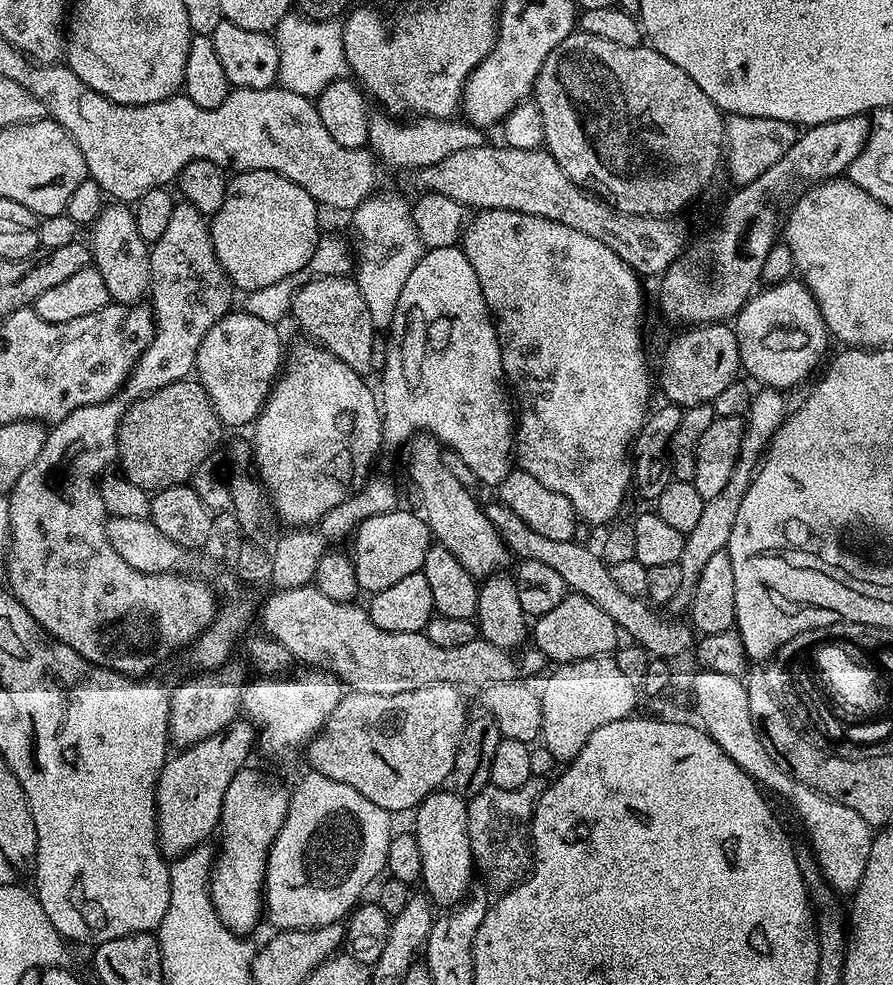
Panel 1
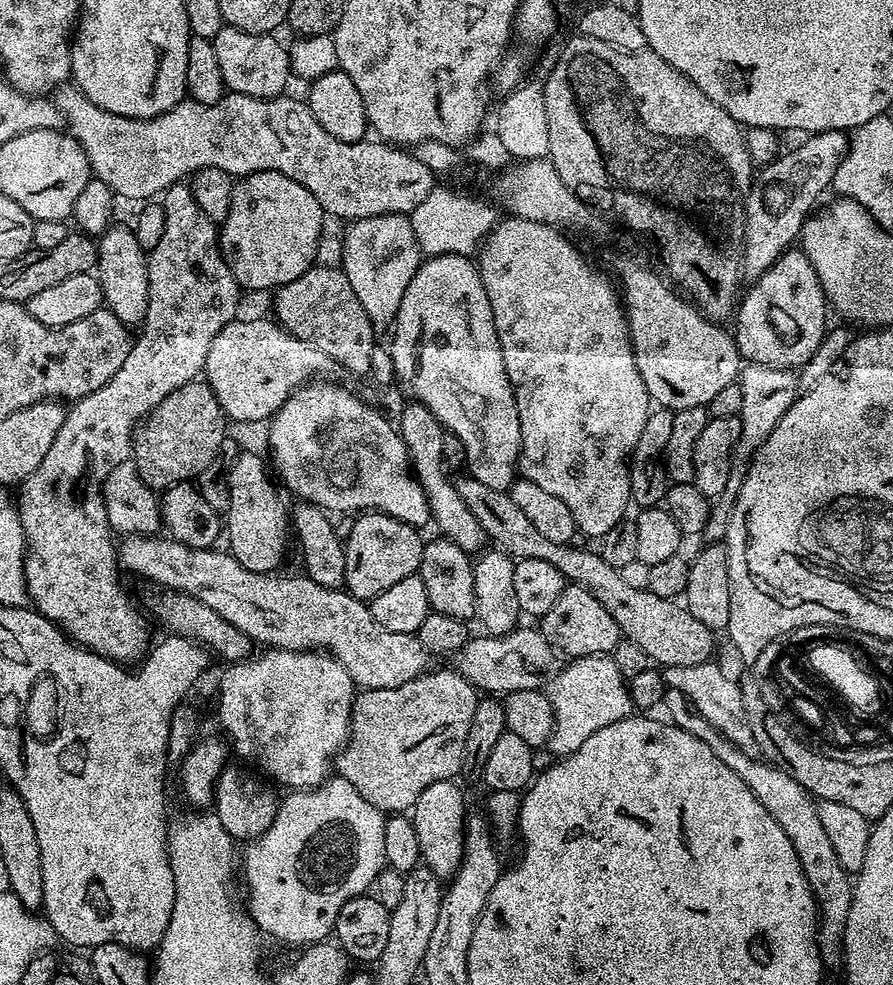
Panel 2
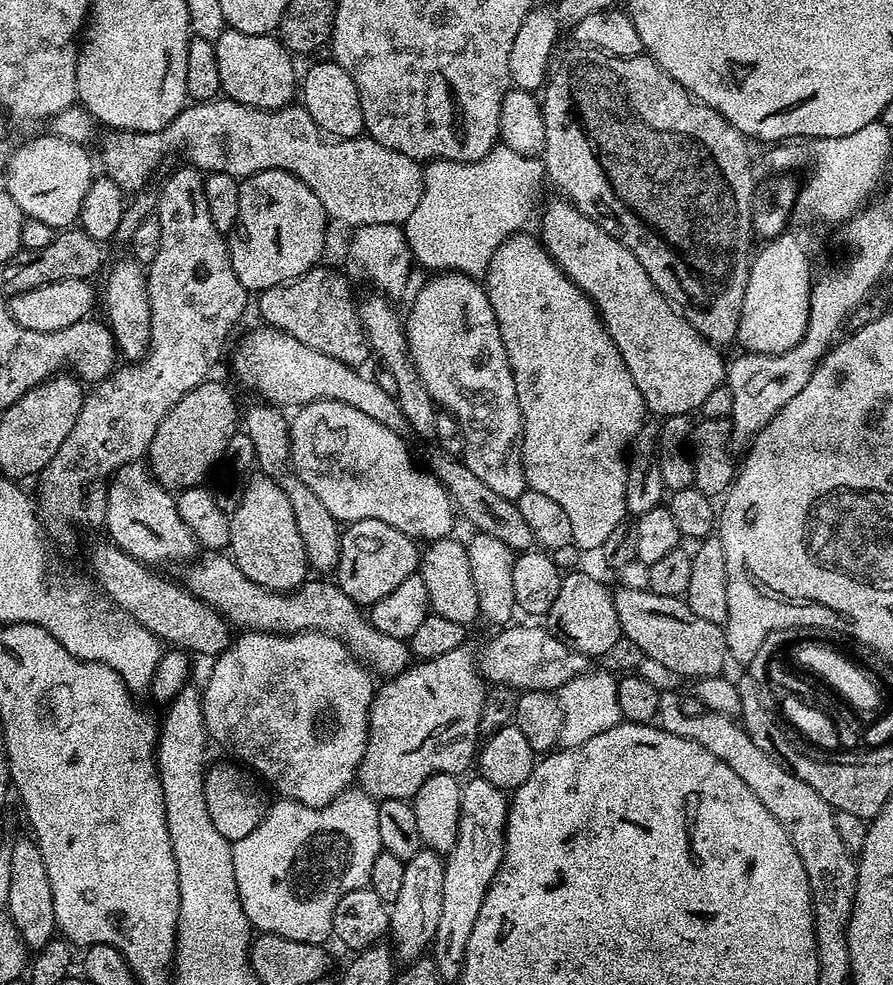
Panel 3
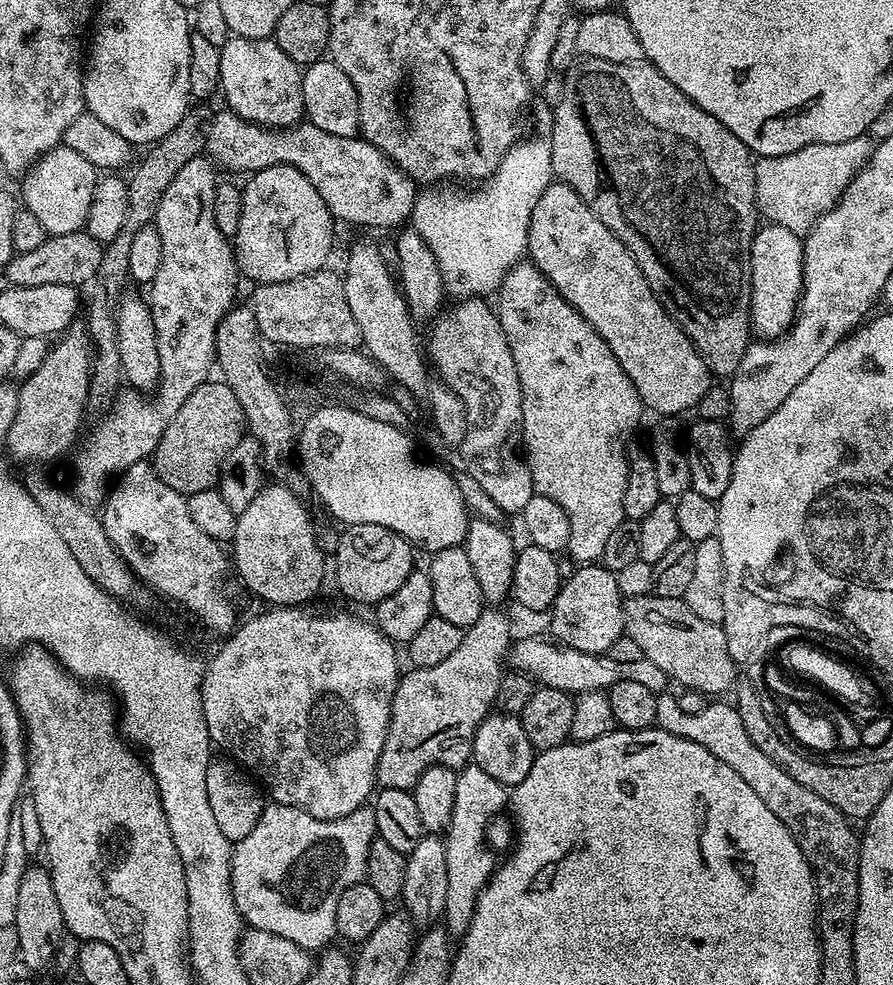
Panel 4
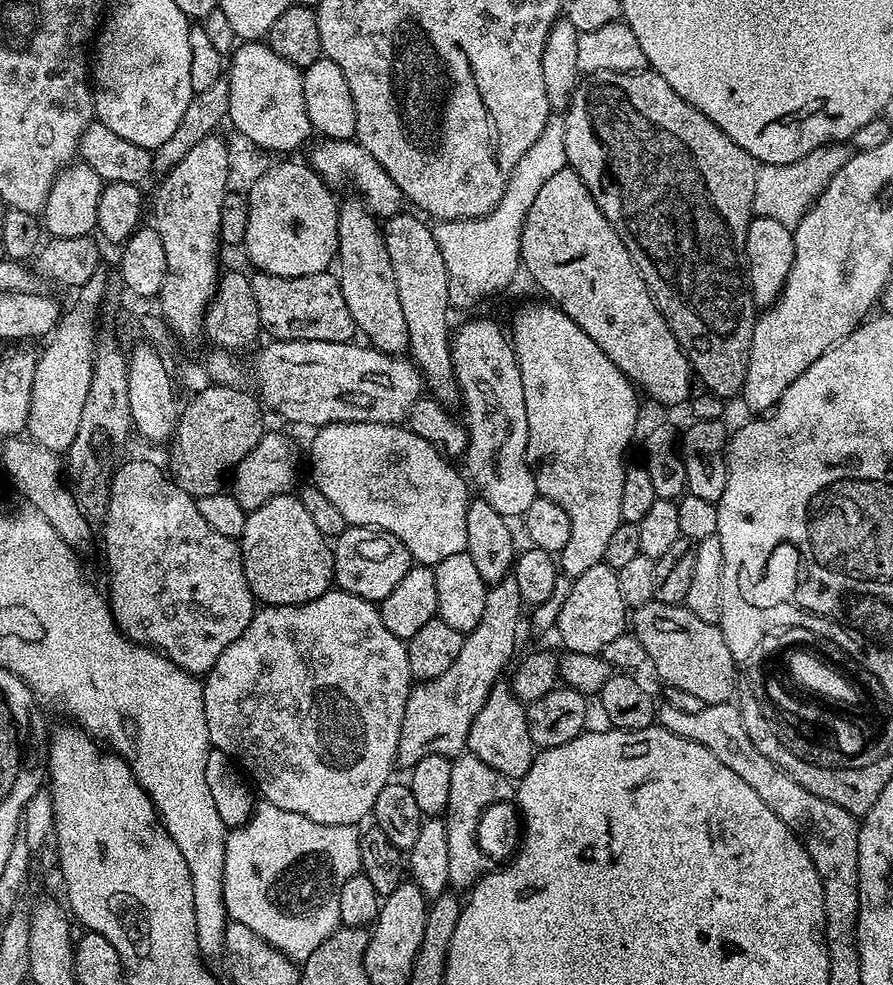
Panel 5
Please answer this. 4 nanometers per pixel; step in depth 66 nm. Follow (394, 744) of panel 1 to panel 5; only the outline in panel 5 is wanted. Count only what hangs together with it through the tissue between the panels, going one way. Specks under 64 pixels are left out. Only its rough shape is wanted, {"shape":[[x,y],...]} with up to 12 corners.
{"shape":[[515,575],[489,587],[482,622],[446,674],[408,695],[401,765],[455,758],[517,655]]}

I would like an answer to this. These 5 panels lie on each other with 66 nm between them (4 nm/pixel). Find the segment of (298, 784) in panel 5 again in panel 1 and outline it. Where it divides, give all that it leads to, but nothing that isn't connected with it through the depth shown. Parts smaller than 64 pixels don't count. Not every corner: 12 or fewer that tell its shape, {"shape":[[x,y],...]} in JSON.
{"shape":[[331,672],[256,678],[242,712],[258,748],[288,756],[324,731],[346,691]]}

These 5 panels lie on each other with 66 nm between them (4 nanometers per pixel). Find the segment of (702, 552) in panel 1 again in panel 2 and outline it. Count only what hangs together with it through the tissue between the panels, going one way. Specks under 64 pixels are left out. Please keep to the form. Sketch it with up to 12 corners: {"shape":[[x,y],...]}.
{"shape":[[745,363],[726,490],[702,533],[723,541],[762,442],[798,395],[795,371]]}

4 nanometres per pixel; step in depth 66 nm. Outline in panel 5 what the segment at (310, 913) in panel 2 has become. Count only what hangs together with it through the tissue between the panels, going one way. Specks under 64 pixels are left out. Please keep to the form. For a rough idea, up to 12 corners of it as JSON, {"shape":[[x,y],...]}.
{"shape":[[267,802],[225,835],[224,901],[293,962],[341,927],[355,824]]}

